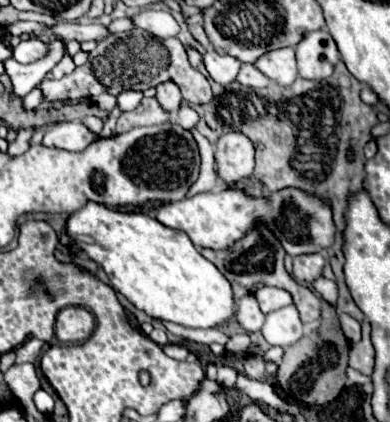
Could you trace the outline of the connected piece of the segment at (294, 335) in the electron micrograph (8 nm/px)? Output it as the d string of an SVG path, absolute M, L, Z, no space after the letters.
M285 306L265 316L265 324L261 328L263 338L273 346L291 346L303 336L303 324L299 320L297 308Z

